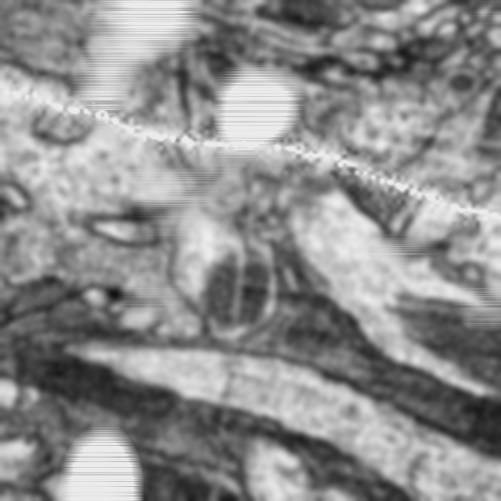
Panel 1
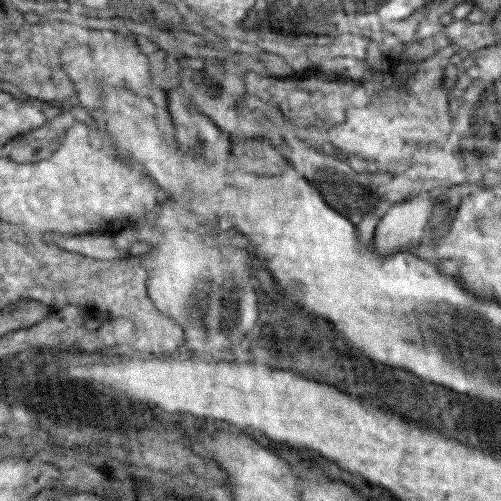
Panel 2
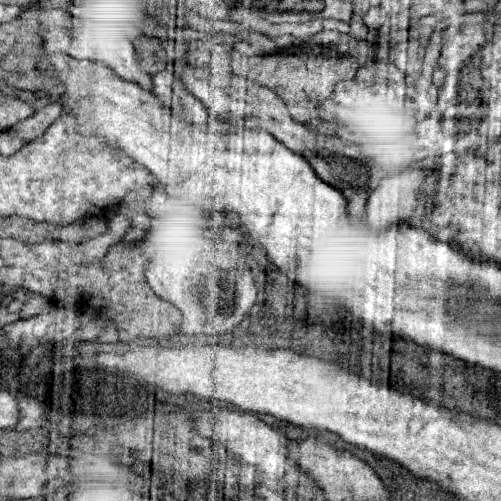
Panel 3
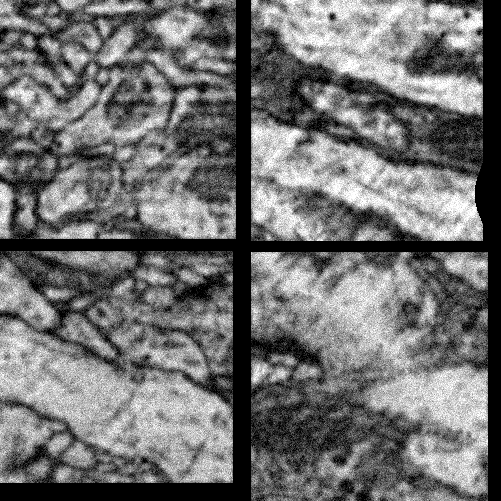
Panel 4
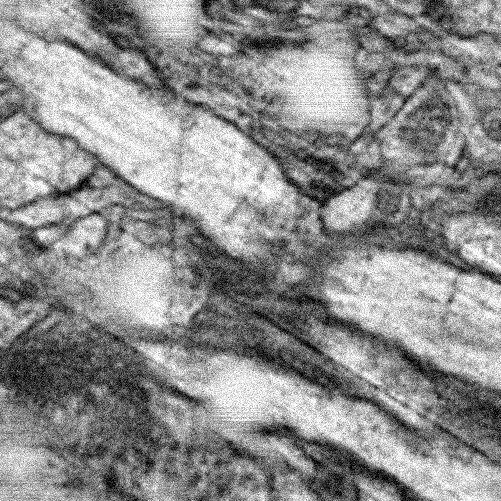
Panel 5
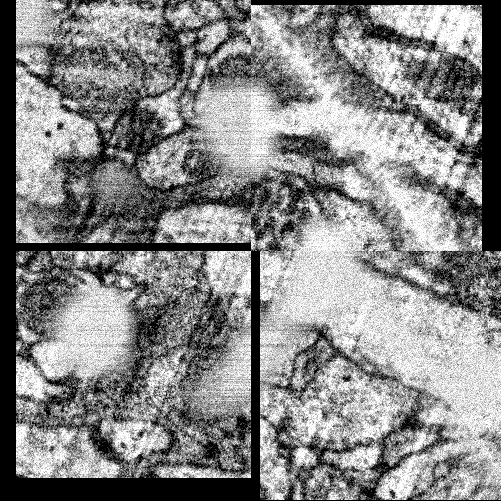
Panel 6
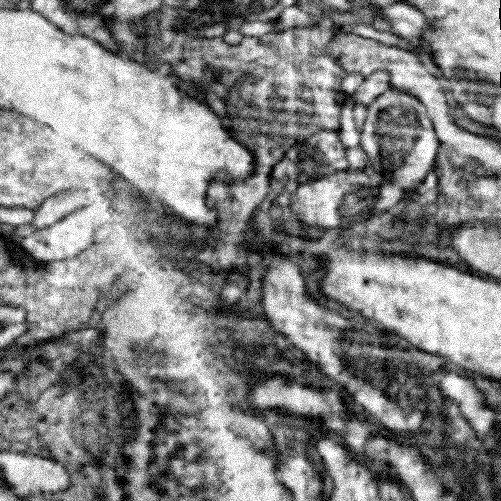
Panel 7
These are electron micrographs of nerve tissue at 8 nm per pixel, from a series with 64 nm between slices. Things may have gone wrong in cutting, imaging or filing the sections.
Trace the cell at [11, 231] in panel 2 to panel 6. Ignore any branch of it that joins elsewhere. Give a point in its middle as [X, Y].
[303, 456]

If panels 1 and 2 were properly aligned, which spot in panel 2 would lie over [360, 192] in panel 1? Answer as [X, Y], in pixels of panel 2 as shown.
[330, 196]

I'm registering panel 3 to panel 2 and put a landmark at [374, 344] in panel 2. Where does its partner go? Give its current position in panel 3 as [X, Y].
[373, 316]

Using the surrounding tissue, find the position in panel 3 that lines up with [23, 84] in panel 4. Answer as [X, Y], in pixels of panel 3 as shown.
[356, 91]

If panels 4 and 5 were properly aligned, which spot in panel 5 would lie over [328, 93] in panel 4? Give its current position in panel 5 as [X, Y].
[352, 352]

